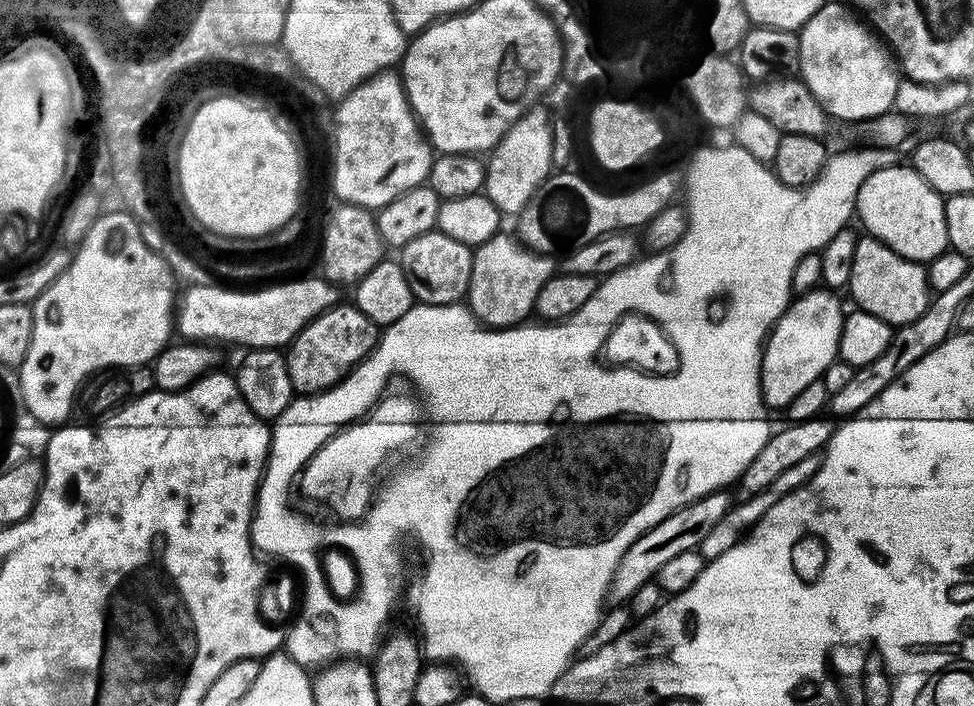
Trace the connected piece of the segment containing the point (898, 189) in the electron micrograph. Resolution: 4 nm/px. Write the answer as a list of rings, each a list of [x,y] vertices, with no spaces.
[[[897,162],[888,168],[880,168],[878,171],[872,172],[870,178],[866,178],[866,182],[862,182],[856,199],[855,215],[858,220],[860,216],[861,222],[864,223],[863,231],[867,235],[874,236],[886,246],[890,246],[890,250],[894,250],[902,258],[917,262],[931,262],[944,255],[950,248],[944,218],[944,200],[939,192],[935,192],[919,176],[915,168],[911,166],[903,168],[902,164]]]

